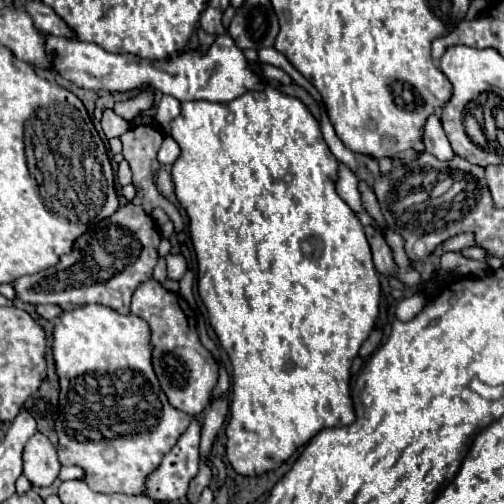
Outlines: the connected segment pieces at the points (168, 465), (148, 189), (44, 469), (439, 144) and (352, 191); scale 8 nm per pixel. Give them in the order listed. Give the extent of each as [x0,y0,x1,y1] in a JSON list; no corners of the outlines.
[[147,419,201,503],[121,125,185,233],[23,433,59,487],[423,115,455,161],[337,165,365,213]]

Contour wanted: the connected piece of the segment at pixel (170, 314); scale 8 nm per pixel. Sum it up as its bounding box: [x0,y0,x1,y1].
[131,279,219,415]

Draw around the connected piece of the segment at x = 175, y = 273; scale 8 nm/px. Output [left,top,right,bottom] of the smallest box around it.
[167,255,187,281]

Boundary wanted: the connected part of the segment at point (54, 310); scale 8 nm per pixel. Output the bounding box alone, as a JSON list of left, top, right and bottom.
[35,305,61,321]

